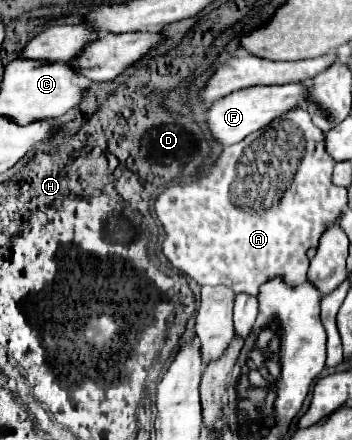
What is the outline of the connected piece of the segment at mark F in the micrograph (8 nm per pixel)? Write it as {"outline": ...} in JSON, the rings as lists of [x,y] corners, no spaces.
{"outline":[[[292,83],[292,85],[276,85],[276,87],[250,87],[234,91],[222,99],[218,99],[206,113],[208,129],[222,145],[234,145],[242,141],[246,135],[266,127],[270,121],[282,117],[284,113],[298,109],[302,101],[308,97],[308,85]]]}

